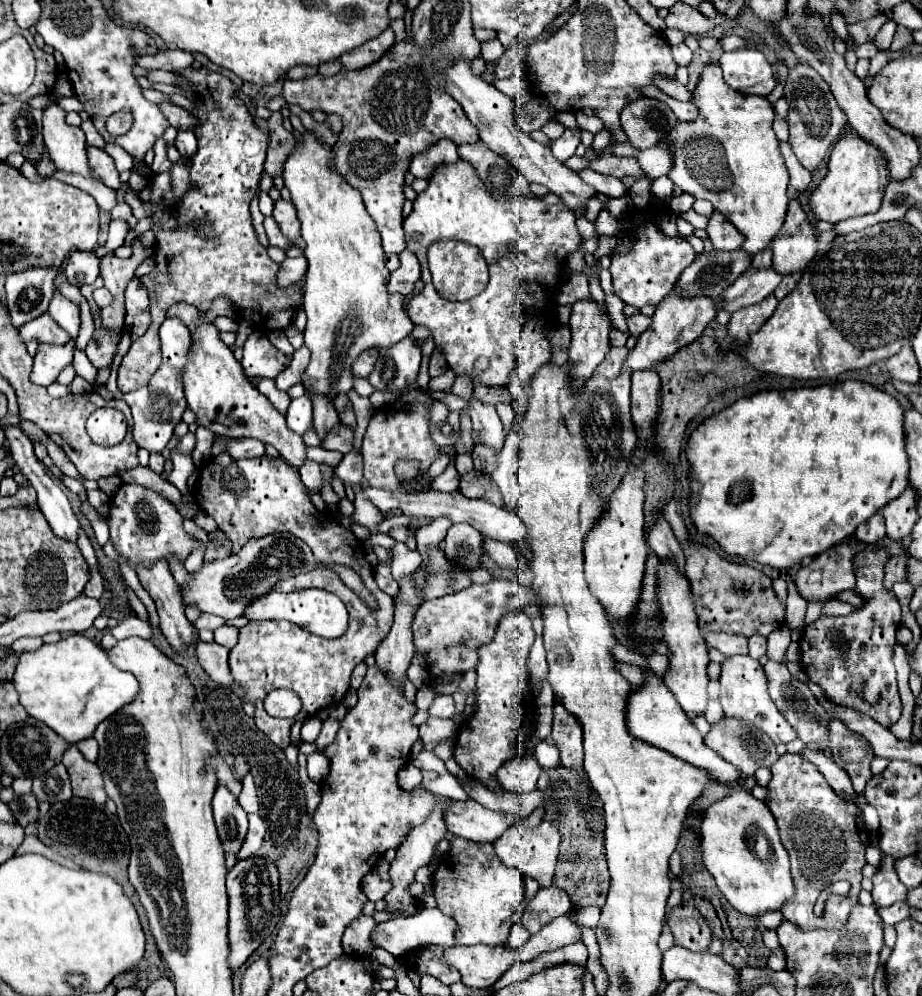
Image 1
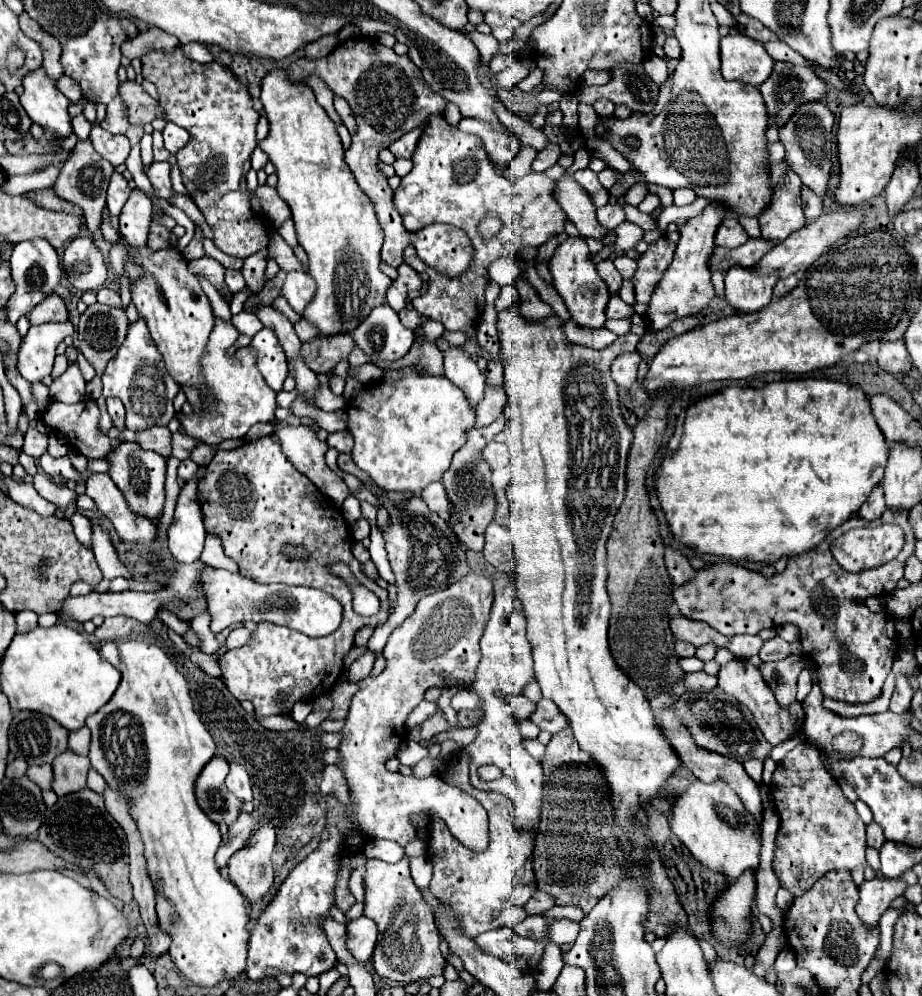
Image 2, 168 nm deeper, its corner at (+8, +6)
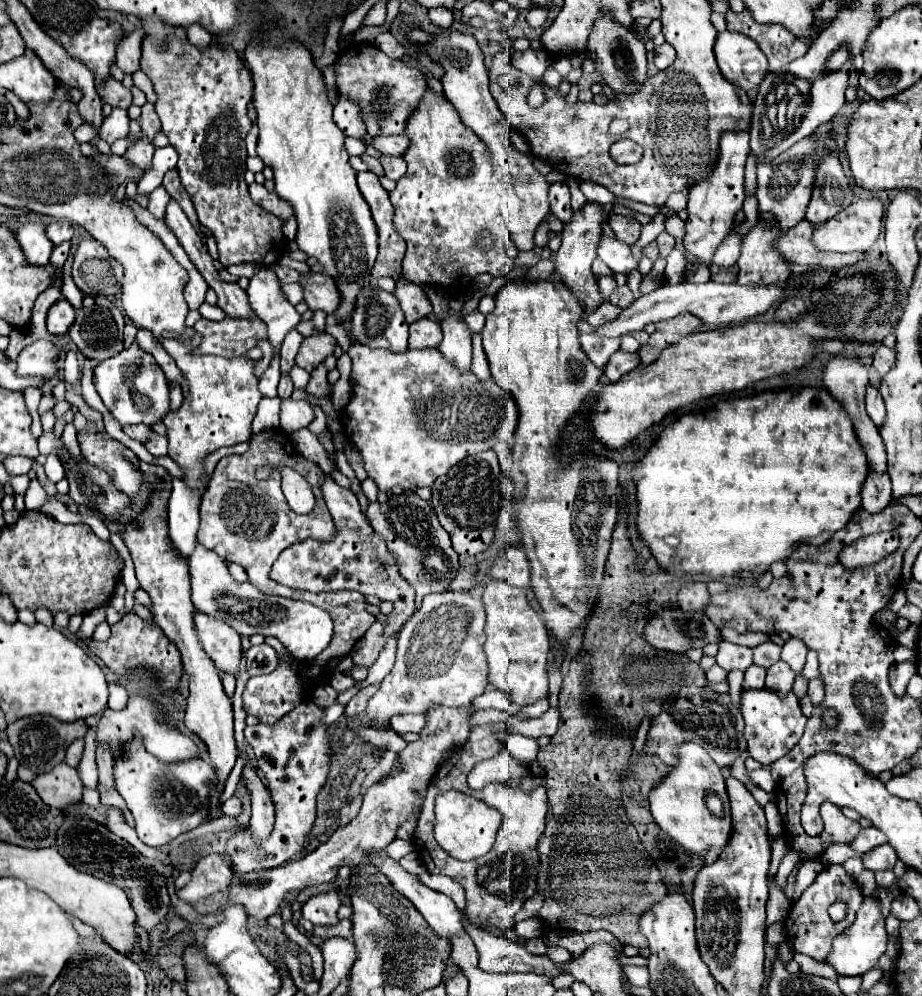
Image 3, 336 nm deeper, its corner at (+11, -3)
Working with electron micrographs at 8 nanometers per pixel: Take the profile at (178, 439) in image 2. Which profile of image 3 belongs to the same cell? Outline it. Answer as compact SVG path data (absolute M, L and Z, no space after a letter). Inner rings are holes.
M153 432L153 438L149 438L149 442L145 444L145 448L147 448L153 456L167 456L167 438Z

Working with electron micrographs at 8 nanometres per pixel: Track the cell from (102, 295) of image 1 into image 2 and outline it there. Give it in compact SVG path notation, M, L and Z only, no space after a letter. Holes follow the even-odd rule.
M102 287L96 291L96 295L98 295L98 303L110 305L110 307L120 307L120 295L116 291Z

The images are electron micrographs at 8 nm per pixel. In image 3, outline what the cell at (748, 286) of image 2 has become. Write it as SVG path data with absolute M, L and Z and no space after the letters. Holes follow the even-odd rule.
M753 226L743 238L741 256L737 260L739 274L737 284L755 286L755 284L777 284L789 278L789 264L771 248L773 238L781 234L779 228Z

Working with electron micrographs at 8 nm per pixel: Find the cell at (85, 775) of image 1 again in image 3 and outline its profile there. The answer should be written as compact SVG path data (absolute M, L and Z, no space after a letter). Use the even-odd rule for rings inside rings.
M65 762L57 764L51 772L37 776L31 786L37 790L45 804L59 810L67 810L69 806L79 804L83 794L83 784L77 770Z

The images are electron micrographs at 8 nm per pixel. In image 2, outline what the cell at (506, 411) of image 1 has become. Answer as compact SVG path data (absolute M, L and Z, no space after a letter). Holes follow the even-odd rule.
M500 415L492 425L482 427L482 429L472 429L468 433L468 441L466 445L454 455L450 469L444 473L442 483L446 487L448 499L452 501L452 519L450 519L450 527L456 533L456 537L460 539L460 543L464 543L468 549L472 551L482 551L484 547L484 529L478 529L478 519L492 519L490 515L494 515L496 509L496 501L494 501L494 491L492 491L492 469L490 465L482 459L482 449L486 443L490 443L500 431L504 429L504 415Z

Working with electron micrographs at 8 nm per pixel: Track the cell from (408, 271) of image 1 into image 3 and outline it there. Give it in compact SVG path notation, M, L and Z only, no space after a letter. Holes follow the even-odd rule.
M397 280L397 286L395 286L395 292L393 296L399 300L399 306L405 314L405 320L411 324L419 318L425 318L431 314L431 304L423 292L421 286L417 284L411 284L411 282L405 282L405 280Z

